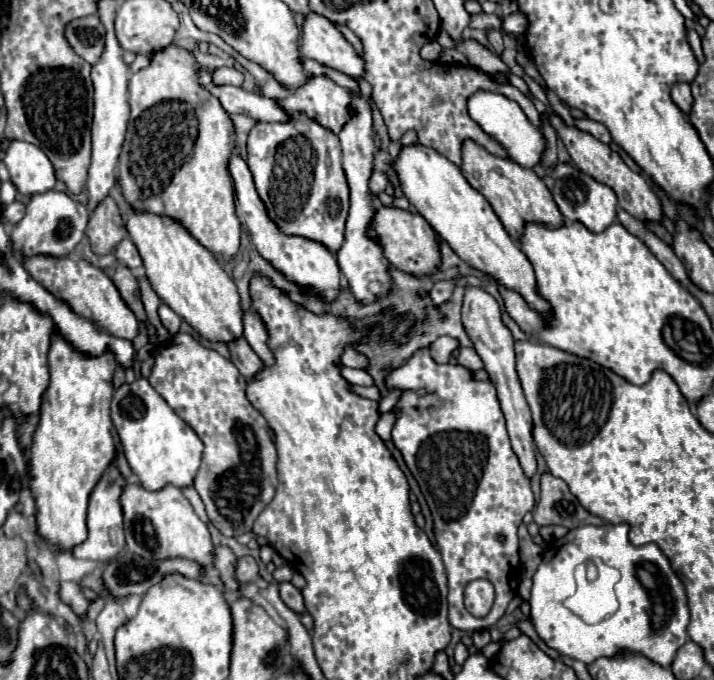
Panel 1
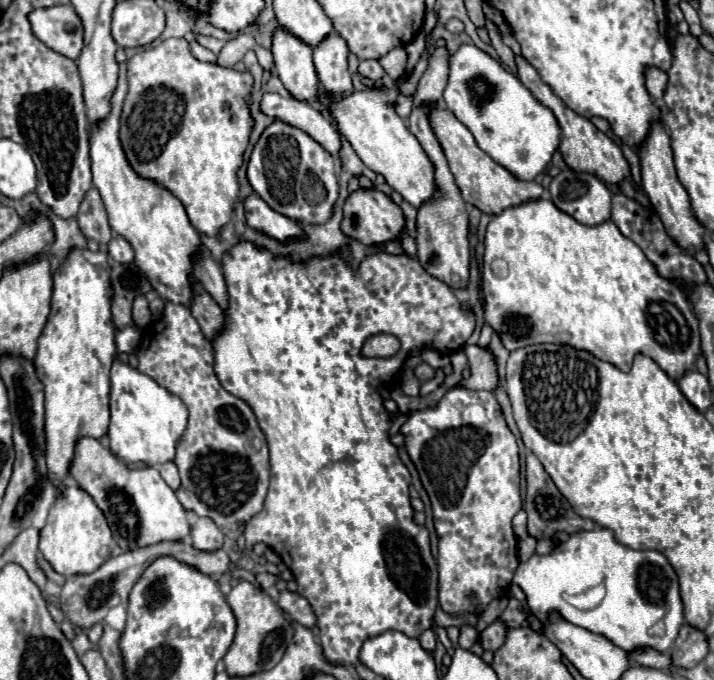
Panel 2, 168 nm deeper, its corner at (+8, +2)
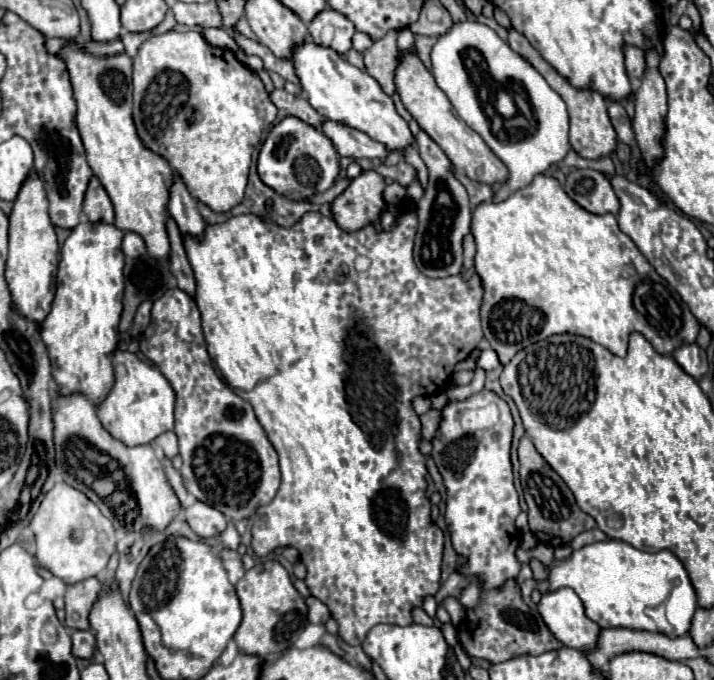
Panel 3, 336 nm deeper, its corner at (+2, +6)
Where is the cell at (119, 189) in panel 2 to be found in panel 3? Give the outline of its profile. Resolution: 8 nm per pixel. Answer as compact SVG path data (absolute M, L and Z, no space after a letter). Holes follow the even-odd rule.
M72 42L60 52L66 60L74 98L78 104L78 130L86 148L88 164L106 188L114 210L114 226L124 232L138 232L152 258L164 260L170 256L170 240L166 236L166 216L170 202L170 188L174 184L174 170L170 164L144 148L132 122L132 60L128 54L94 58Z

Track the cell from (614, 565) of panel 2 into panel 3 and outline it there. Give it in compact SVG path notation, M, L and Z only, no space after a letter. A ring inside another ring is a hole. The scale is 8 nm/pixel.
M604 540L604 542L586 544L580 550L574 550L572 556L566 560L552 560L552 564L546 568L548 568L548 590L556 592L556 588L564 588L564 586L572 588L578 594L578 598L582 600L582 604L586 608L586 616L592 622L596 622L600 628L630 628L630 630L654 632L656 624L652 618L646 616L646 608L656 608L660 602L664 602L668 598L666 606L664 606L668 622L674 626L676 636L688 634L690 618L694 616L694 610L696 610L696 594L690 584L688 572L684 570L682 562L670 550L644 552L622 540Z

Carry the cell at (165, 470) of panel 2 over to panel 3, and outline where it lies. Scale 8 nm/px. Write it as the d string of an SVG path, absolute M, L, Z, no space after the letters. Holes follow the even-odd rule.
M166 432L166 434L158 436L154 442L164 450L166 458L174 458L178 454L178 440L176 440L174 432Z

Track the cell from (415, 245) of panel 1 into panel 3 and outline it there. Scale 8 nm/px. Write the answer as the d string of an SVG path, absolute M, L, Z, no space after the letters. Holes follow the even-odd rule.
M362 172L332 202L336 224L346 232L356 232L366 224L378 224L386 210L384 188L386 182L378 172Z

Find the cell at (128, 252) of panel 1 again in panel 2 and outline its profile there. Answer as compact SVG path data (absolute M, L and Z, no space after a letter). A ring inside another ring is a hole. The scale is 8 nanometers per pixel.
M114 236L108 242L108 254L110 254L112 260L116 260L120 264L128 264L128 262L134 260L134 250L122 236Z

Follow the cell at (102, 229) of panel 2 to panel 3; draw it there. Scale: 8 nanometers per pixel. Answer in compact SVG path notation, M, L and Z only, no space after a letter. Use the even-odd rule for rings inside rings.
M96 176L90 180L84 196L84 214L88 216L88 220L102 220L104 224L114 224L112 202Z

